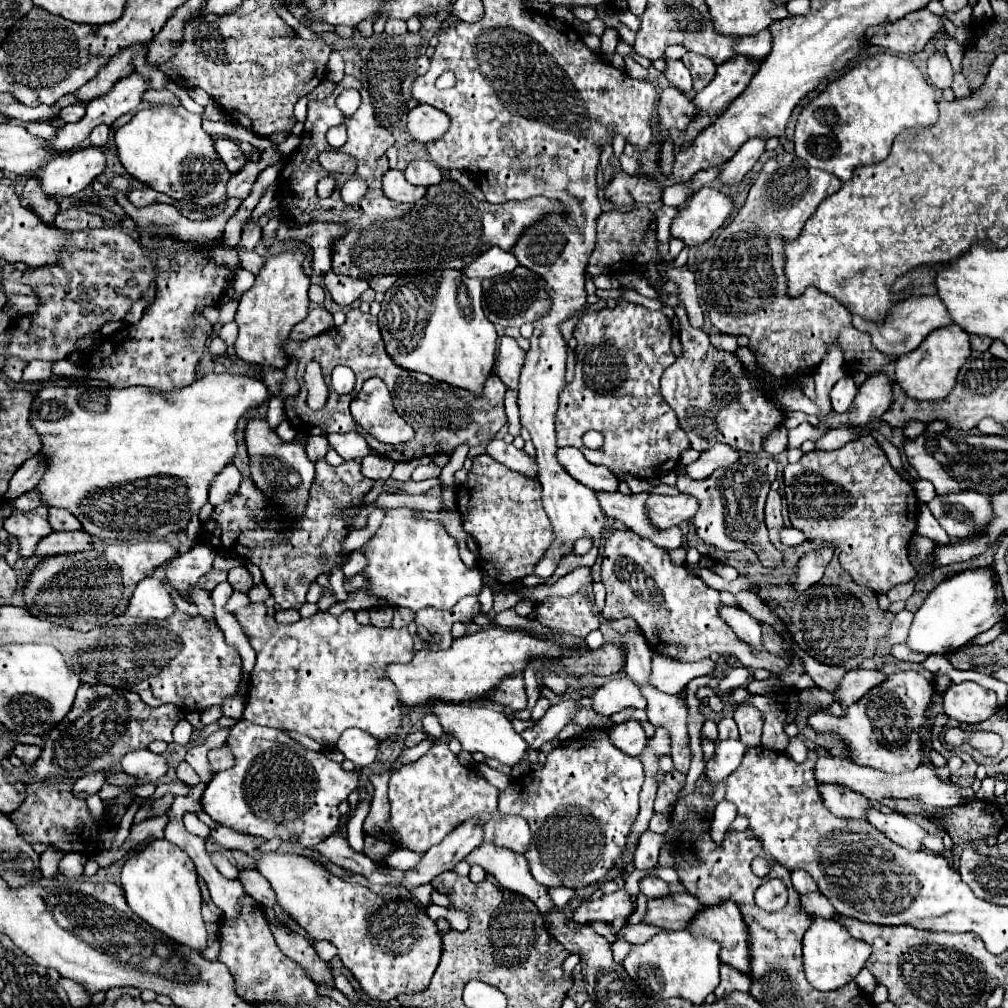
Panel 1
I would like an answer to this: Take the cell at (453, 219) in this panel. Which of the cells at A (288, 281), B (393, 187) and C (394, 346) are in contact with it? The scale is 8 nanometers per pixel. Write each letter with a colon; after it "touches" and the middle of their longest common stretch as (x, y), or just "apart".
A: apart
B: touches (397, 200)
C: touches (407, 275)

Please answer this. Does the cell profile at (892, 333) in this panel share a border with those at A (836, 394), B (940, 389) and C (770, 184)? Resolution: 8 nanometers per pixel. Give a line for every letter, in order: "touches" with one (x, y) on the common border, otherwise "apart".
A: apart
B: touches (923, 340)
C: touches (869, 337)

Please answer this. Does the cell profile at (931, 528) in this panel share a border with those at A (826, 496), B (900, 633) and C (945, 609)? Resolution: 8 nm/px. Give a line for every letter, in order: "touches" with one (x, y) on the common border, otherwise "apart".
A: touches (916, 517)
B: apart
C: apart

